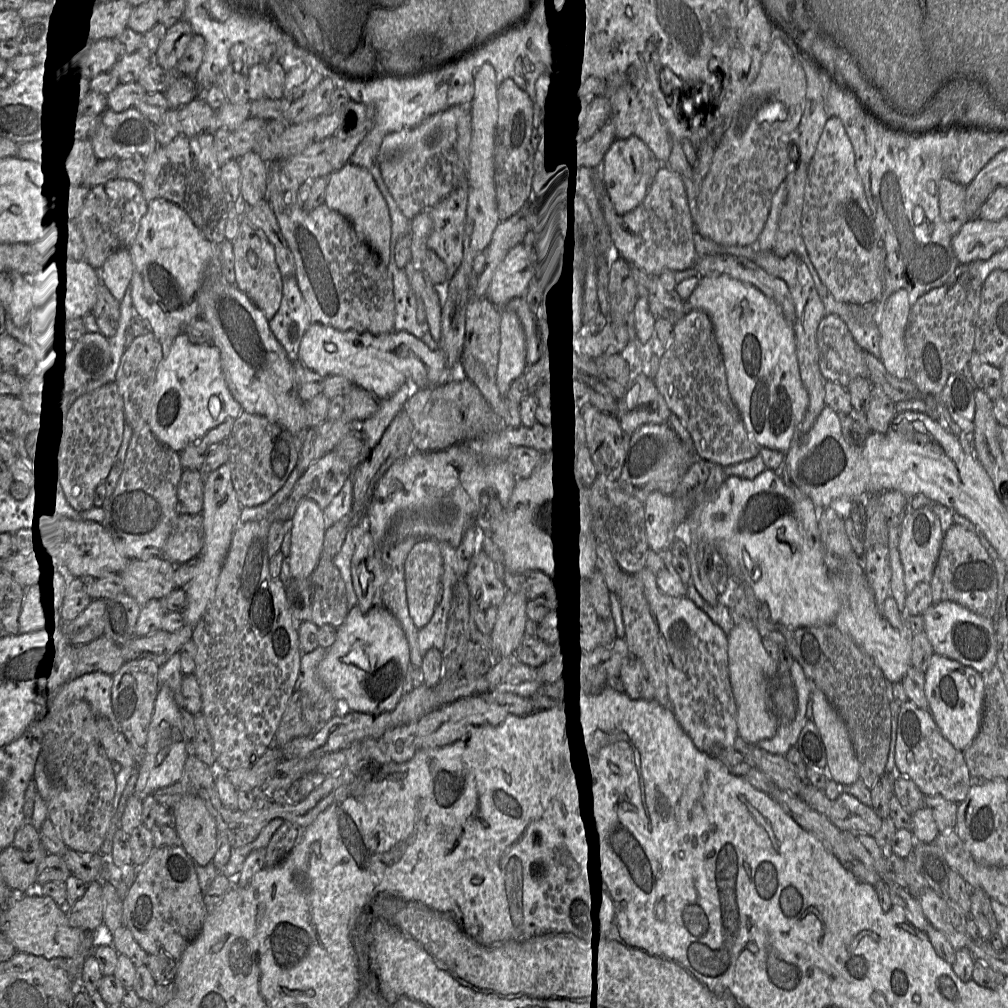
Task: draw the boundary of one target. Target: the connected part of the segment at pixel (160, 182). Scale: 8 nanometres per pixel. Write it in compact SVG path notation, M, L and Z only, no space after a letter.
M213 134L180 136L169 145L158 147L145 159L144 179L140 185L147 203L162 199L182 207L202 235L214 245L224 240L227 217L235 202L230 202L221 184L221 167L216 159Z

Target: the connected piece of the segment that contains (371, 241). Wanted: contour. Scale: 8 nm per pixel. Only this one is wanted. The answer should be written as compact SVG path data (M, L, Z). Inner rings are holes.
M347 162L327 178L325 204L342 214L357 236L364 241L388 267L391 241L391 219L386 201L372 174L363 167Z

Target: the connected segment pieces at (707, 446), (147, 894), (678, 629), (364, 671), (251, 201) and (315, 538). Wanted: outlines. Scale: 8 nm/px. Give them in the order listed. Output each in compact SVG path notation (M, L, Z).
M694 308L674 325L673 339L653 381L671 413L686 425L701 459L728 467L760 453L762 448L748 434L730 395L723 355L704 310Z
M179 843L171 847L154 848L147 861L138 867L135 879L122 899L122 904L123 925L130 930L140 947L148 955L167 954L176 961L198 935L207 915L196 864Z
M648 568L641 570L637 577L661 633L669 707L696 747L716 758L724 749L730 749L737 739L742 739L738 732L738 709L730 681L728 635L687 595L671 597L661 592Z
M358 606L350 609L343 623L337 628L336 639L328 648L324 658L318 667L318 675L328 691L341 703L343 711L354 711L366 714L382 714L395 708L401 697L414 689L413 680L410 675L410 651L407 636L396 617L384 606L374 606L369 610L361 610Z
M251 151L238 160L241 180L240 197L247 206L253 206L265 198L268 165Z
M303 498L292 517L291 546L287 556L291 577L299 581L311 574L322 556L325 535L323 509Z

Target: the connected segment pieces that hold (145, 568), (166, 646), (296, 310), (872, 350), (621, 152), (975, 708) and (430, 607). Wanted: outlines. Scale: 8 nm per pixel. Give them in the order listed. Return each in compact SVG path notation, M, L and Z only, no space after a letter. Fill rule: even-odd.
M164 557L130 560L119 573L125 592L140 606L151 600L162 600L175 588L176 565Z
M185 624L176 632L159 630L143 637L134 637L121 645L122 654L125 661L149 658L160 667L192 640L192 634L193 626Z
M296 274L283 278L282 297L268 325L291 361L299 359L301 340L310 324L307 307L298 286Z
M810 268L820 298L828 313L839 314L856 343L865 354L880 358L880 324L874 320L872 304L842 303L834 300L821 282L815 268Z
M637 137L617 139L607 151L602 165L602 182L619 216L634 211L646 198L650 187L646 183L647 165L653 158L655 156L651 150Z
M933 654L925 672L925 695L934 723L956 749L964 752L977 736L984 705L982 674L938 654Z
M424 540L415 544L404 561L404 583L409 616L417 628L425 626L441 596L442 558L438 543Z

